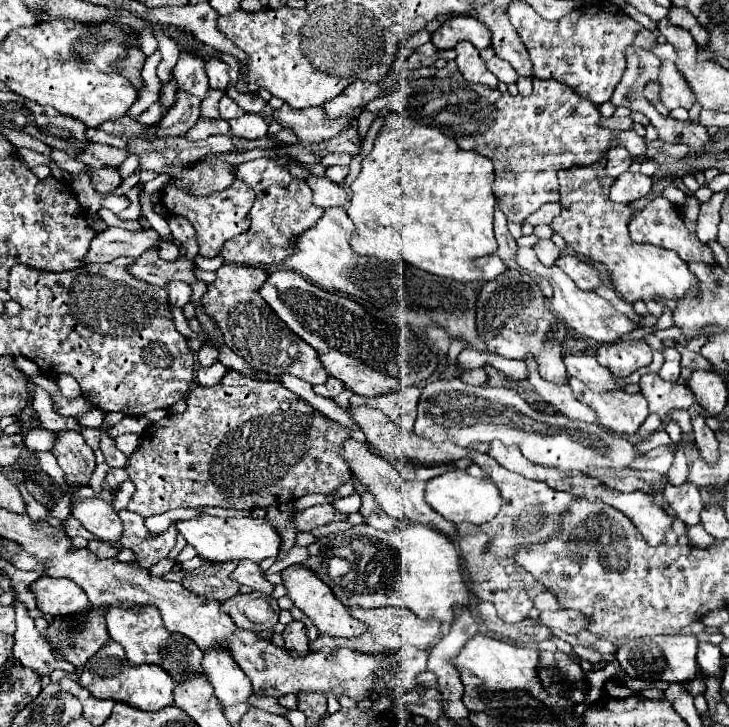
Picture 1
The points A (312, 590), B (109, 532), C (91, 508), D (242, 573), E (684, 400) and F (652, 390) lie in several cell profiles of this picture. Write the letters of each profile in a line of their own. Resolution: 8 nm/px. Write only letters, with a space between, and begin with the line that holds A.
A
B C
D
E F

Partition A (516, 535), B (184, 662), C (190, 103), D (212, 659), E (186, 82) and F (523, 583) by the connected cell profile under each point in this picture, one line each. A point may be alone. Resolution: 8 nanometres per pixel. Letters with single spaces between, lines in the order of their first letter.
A F
B
C
D
E

